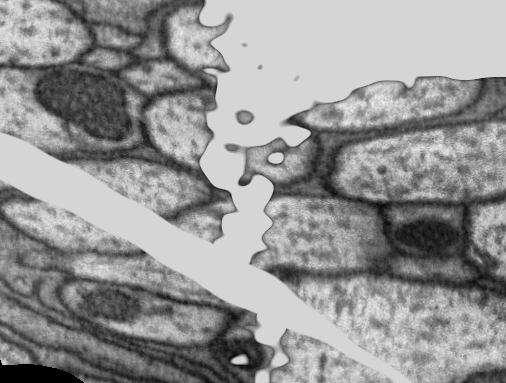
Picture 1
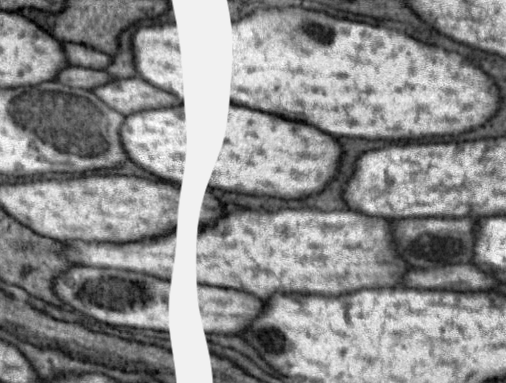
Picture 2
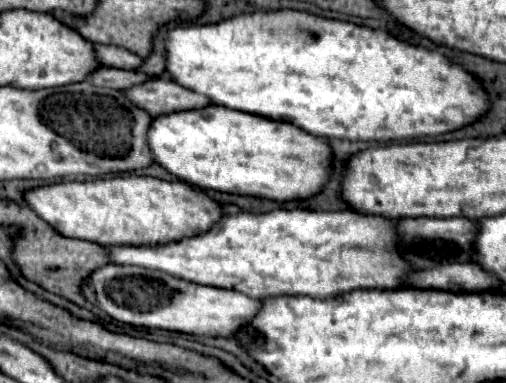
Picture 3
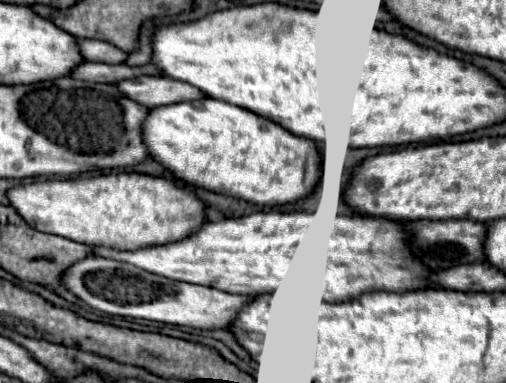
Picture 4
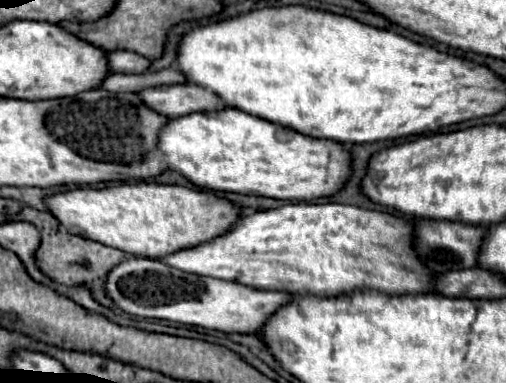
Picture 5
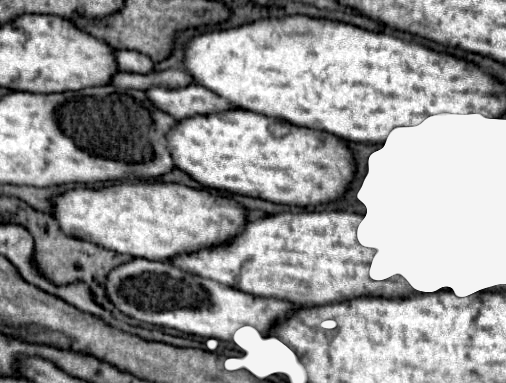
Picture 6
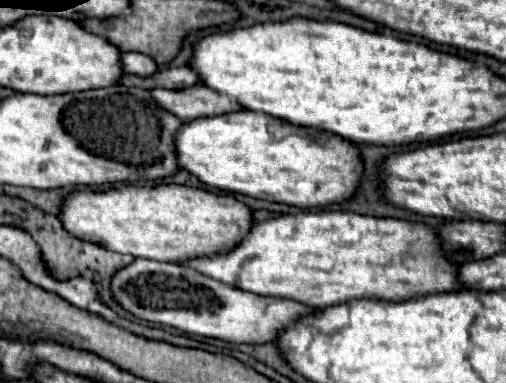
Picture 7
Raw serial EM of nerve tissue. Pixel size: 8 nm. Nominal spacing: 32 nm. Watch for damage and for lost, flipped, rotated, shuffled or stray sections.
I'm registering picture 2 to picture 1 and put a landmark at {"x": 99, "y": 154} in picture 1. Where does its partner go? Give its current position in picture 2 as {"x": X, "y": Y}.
{"x": 69, "y": 171}

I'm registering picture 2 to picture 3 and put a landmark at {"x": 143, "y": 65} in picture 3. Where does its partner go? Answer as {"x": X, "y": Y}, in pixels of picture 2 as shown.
{"x": 117, "y": 65}

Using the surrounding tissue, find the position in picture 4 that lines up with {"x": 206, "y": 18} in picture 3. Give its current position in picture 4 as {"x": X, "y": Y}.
{"x": 186, "y": 13}

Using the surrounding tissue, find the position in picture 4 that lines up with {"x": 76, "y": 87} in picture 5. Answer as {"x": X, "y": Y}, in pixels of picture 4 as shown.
{"x": 55, "y": 74}

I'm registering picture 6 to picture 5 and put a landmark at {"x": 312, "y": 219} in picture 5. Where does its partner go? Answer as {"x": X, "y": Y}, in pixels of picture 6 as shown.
{"x": 309, "y": 230}

